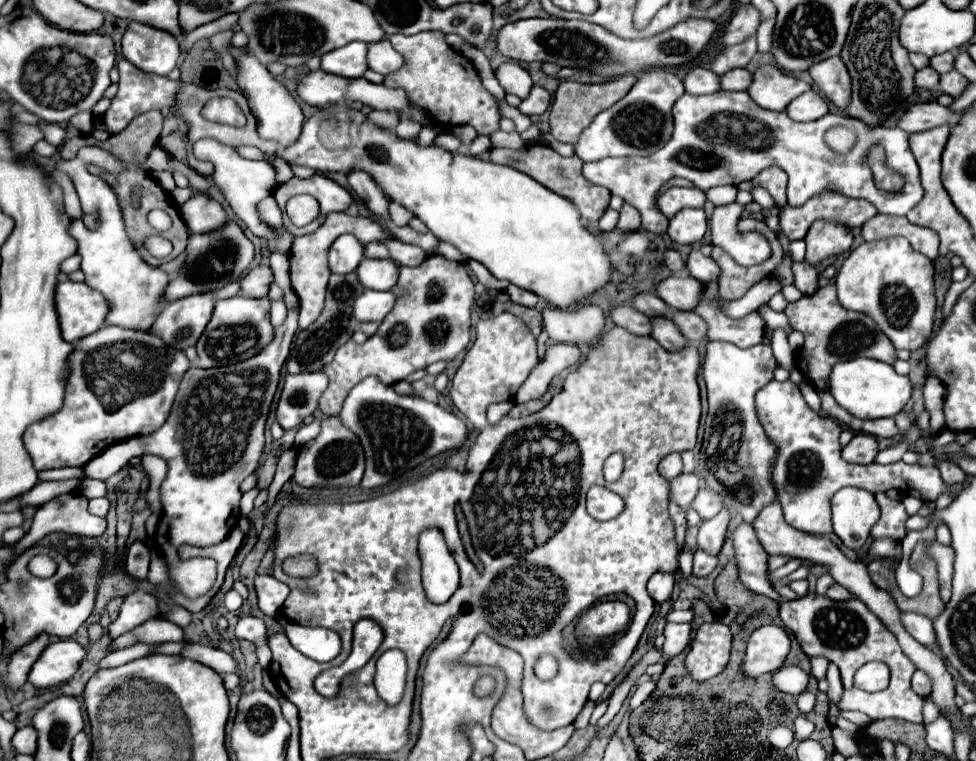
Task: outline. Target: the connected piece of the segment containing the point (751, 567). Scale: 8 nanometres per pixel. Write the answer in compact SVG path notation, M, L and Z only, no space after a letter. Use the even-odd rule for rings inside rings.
M746 522L738 524L734 530L734 554L738 564L738 578L748 590L768 596L772 600L780 600L780 594L772 588L766 576L766 562L768 554L764 552L762 544L758 542L754 528Z

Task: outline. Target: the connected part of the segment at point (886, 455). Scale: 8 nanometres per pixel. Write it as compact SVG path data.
M898 444L898 446L892 446L892 448L886 448L882 452L878 452L878 456L874 458L878 464L892 464L892 462L898 462L902 460L902 454L906 452L908 448L904 444Z

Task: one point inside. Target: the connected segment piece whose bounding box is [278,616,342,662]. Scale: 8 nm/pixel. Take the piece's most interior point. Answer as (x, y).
(321, 645)

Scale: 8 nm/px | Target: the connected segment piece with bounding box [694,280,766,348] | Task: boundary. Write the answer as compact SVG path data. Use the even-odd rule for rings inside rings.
M712 280L712 284L704 284L700 304L696 304L694 312L708 324L708 340L724 340L740 348L760 344L766 330L762 316L758 312L752 312L740 320L734 320L720 310L720 302L722 298L718 294L718 280Z

